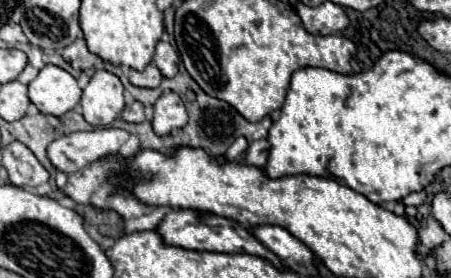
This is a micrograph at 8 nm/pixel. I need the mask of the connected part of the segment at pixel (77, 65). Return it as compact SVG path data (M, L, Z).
M76 40L74 44L66 46L66 48L62 50L62 58L64 58L74 70L88 70L88 68L94 68L94 64L96 64L96 56L88 52L86 40Z

